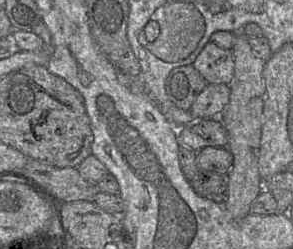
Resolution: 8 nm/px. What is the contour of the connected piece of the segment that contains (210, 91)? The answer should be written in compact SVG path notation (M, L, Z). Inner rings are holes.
M208 84L193 102L190 113L194 119L218 118L230 101L230 86Z

